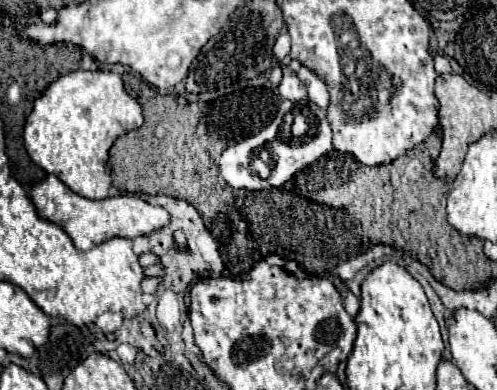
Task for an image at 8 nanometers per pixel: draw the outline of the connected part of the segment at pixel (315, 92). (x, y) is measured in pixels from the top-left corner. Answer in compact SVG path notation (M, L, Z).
M304 66L300 68L298 78L300 78L300 80L306 84L306 88L308 88L308 100L314 102L314 104L318 104L320 108L326 108L328 102L330 102L326 84L324 84L324 82L314 74L314 72L310 72L310 70L304 68Z

